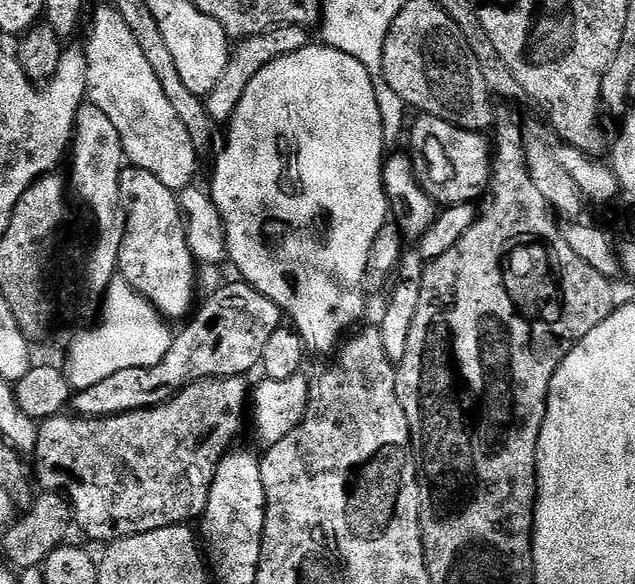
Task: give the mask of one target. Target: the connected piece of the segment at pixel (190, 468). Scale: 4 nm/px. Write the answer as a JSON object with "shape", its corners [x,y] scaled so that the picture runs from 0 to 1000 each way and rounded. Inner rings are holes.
{"shape":[[[383,644],[375,647],[324,647],[315,654],[306,654],[304,659],[280,670],[274,678],[265,680],[252,695],[246,695],[243,702],[197,705],[195,709],[187,709],[183,716],[128,716],[113,712],[106,705],[90,709],[85,716],[69,716],[61,733],[61,752],[55,762],[52,779],[52,789],[55,789],[55,798],[52,791],[52,805],[58,813],[60,830],[63,825],[63,834],[88,842],[102,841],[104,832],[124,832],[124,870],[121,863],[123,899],[128,902],[128,908],[128,899],[131,899],[132,911],[146,926],[162,928],[161,932],[173,932],[203,918],[241,911],[247,904],[306,896],[306,887],[307,892],[318,889],[342,801],[350,795],[353,784],[365,776],[367,765],[364,762],[375,753],[376,741],[383,736],[383,714],[387,709],[391,714],[392,661],[389,668],[389,652],[391,649]]]}

